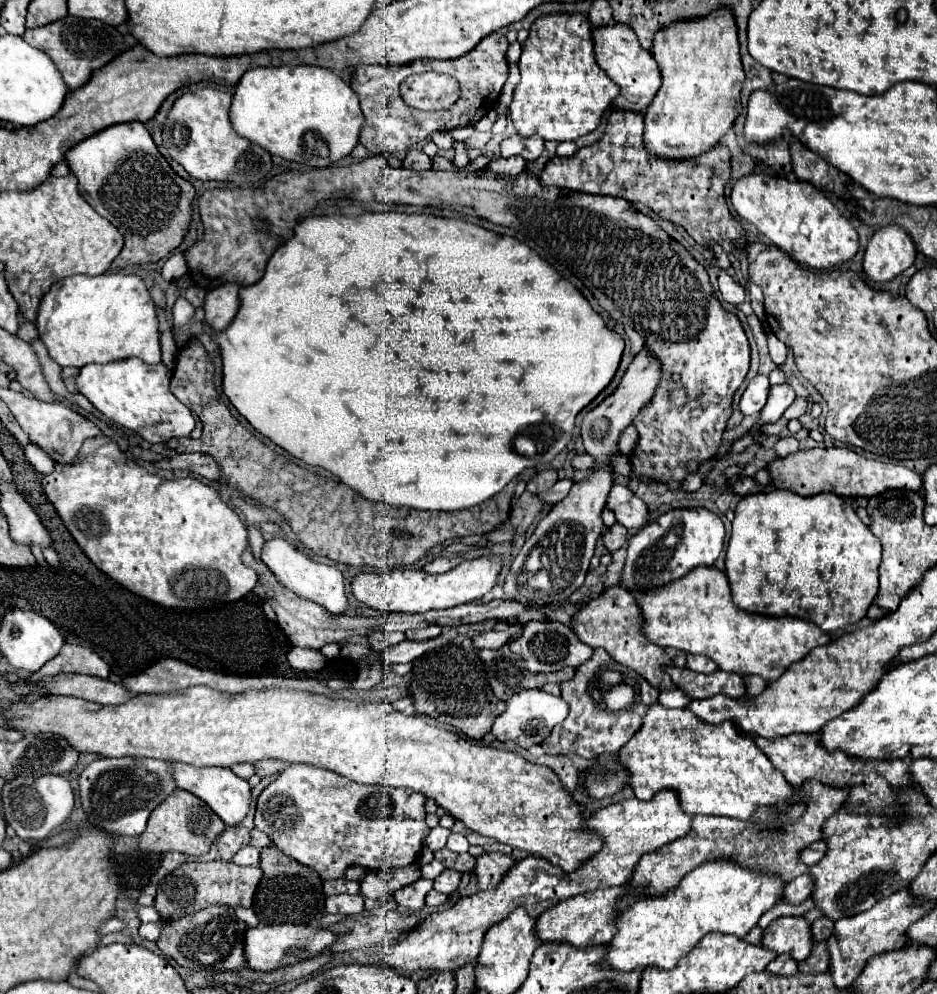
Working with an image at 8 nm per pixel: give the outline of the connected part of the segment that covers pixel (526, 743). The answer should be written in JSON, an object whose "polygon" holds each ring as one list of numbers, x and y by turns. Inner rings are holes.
{"polygon":[[526,688,512,694,512,698,506,702,506,710,494,720,492,734,498,742,510,740,520,748,530,748,532,744,542,744,550,736,552,728,560,724,566,716,568,716,568,704,560,696,552,696,544,690]]}

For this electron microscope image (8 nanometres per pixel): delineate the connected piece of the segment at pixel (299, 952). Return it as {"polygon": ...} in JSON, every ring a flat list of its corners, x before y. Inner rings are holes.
{"polygon":[[270,924,264,928,248,928,246,932,246,960,252,970,276,970,282,966,290,966,302,962,306,958,314,958,314,954,322,954,336,942,336,934,328,928,312,928,302,924]]}

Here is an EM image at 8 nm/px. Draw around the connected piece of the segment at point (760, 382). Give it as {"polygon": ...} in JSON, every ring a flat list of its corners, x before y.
{"polygon":[[758,374,758,376,748,384,748,388,746,388,744,394,742,394,740,412,742,412,742,414,754,414,754,412,762,410,762,406,766,404,766,398,768,398,768,390,770,390,768,376]]}

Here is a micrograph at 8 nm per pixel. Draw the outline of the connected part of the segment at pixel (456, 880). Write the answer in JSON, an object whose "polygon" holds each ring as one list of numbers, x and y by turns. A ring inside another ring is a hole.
{"polygon":[[444,870,436,880,434,880,434,890,442,892,442,894,454,894,458,890,458,884,460,884,460,878,462,878,462,872,458,870]]}

